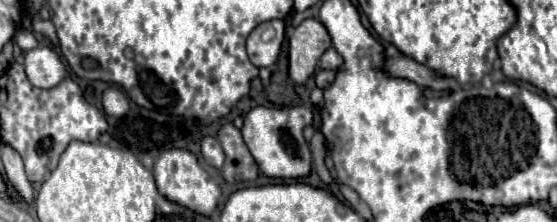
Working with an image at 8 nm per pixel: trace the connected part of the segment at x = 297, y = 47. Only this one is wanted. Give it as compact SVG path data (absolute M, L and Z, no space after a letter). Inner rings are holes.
M317 18L303 20L293 36L289 38L289 78L295 84L305 84L309 76L315 74L319 58L323 50L331 46L331 38L327 30L323 32L323 24ZM325 36L325 48L323 48Z

